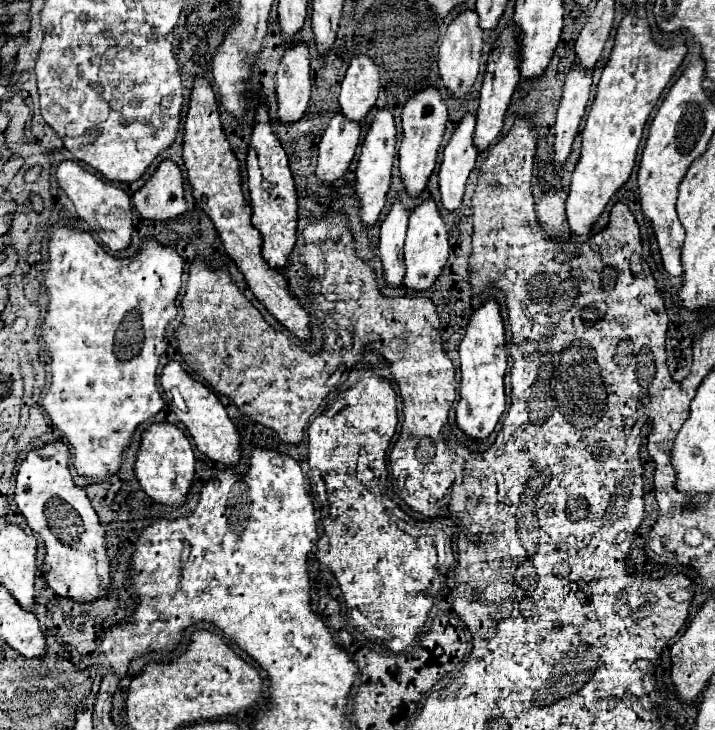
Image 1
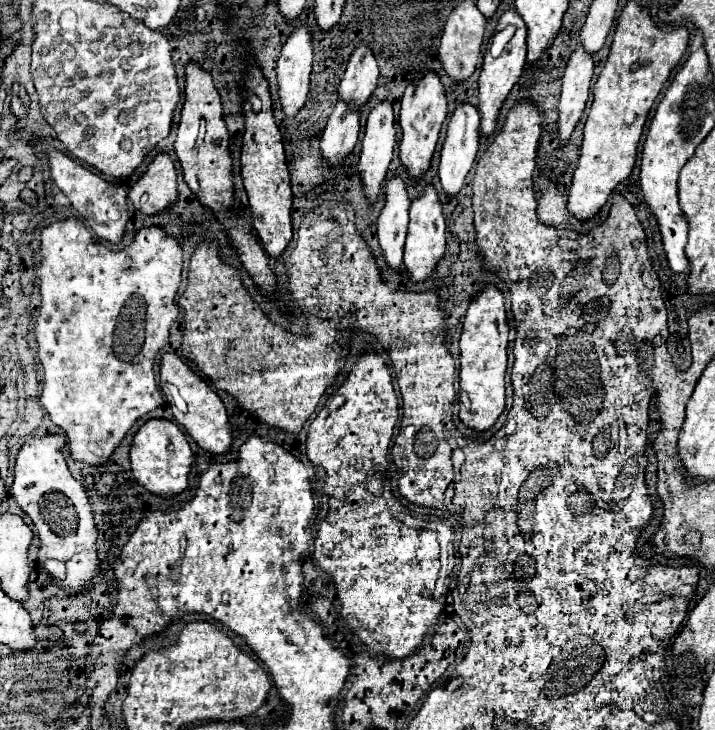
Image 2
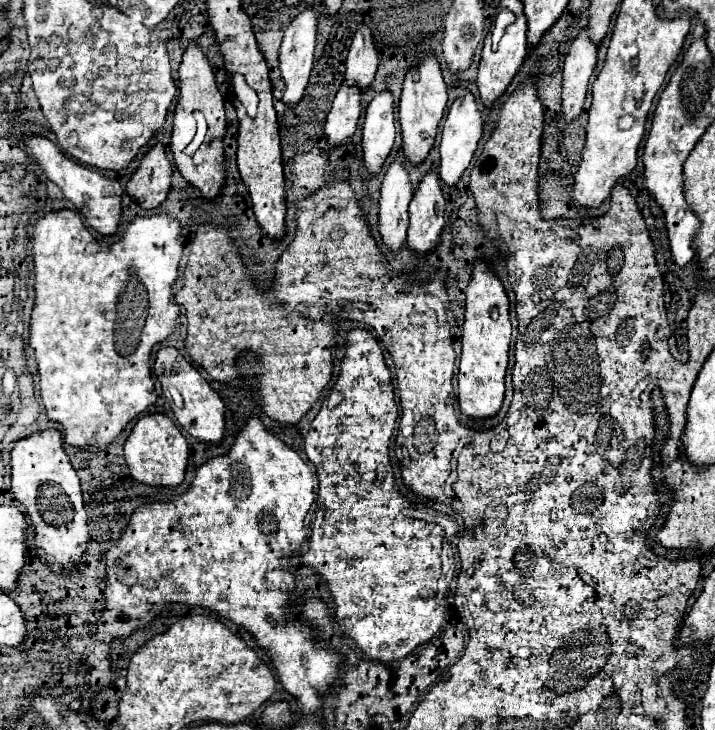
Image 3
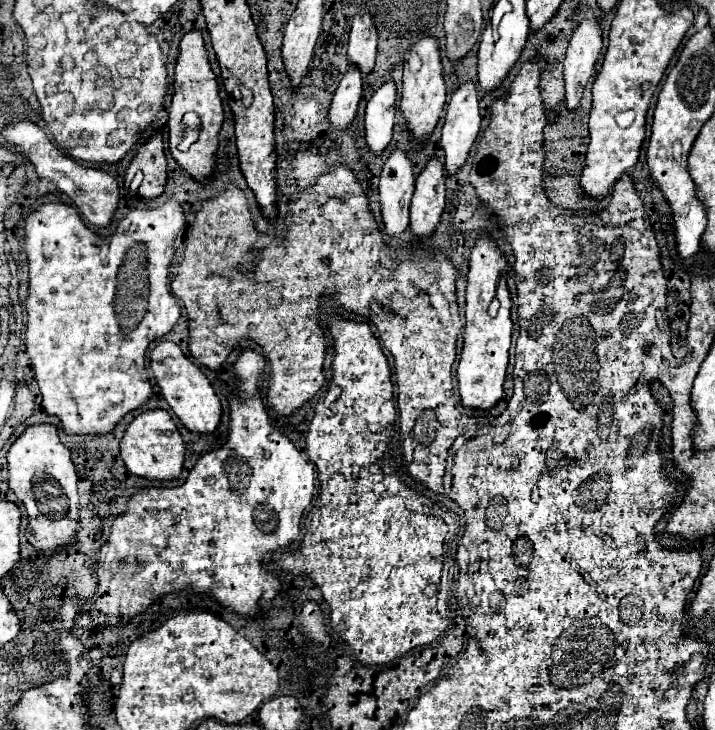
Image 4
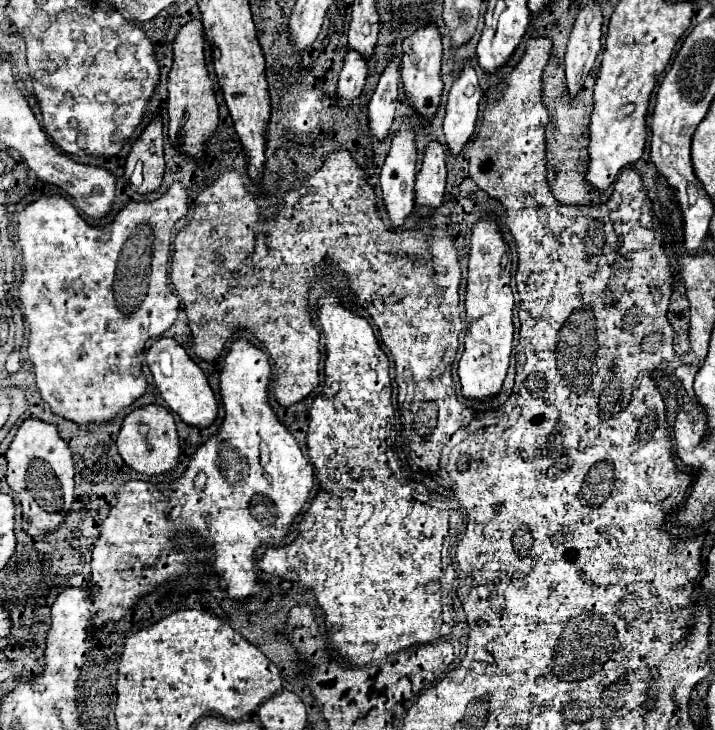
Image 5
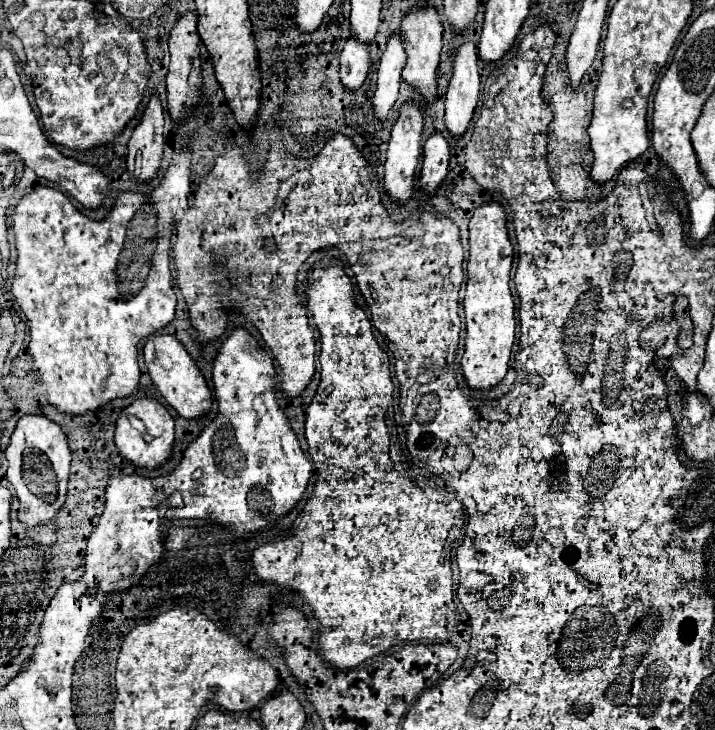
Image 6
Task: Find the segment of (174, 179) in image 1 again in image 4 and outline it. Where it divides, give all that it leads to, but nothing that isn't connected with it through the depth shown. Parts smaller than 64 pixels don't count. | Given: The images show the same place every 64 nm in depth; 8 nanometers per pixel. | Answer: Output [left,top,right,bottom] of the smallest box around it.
[126,134,168,200]

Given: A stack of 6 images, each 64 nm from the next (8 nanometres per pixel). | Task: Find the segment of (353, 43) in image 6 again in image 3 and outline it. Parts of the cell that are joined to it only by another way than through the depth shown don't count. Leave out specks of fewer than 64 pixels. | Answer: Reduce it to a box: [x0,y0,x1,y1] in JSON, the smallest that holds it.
[324,86,360,148]

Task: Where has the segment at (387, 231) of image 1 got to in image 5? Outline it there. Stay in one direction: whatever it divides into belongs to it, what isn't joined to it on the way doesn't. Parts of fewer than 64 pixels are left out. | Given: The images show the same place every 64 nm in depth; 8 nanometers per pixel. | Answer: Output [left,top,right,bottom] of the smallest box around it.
[380,118,416,230]

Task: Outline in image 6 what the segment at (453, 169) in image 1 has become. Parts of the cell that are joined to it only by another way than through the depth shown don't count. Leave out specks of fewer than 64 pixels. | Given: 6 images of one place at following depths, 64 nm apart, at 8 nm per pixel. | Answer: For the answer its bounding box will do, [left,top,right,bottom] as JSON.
[446,44,480,138]

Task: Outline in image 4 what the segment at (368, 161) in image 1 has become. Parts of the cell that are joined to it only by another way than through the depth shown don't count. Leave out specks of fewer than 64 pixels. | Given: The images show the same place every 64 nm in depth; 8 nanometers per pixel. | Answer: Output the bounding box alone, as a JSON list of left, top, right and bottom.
[364,82,396,156]

